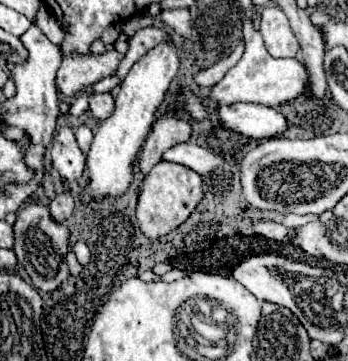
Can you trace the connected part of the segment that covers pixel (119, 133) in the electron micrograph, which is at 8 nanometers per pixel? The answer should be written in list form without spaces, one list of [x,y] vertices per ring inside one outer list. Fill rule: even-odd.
[[[162,41],[162,45],[156,45],[146,53],[146,57],[138,59],[126,79],[120,85],[120,93],[116,97],[116,109],[114,115],[108,117],[96,131],[94,143],[88,151],[88,171],[90,171],[90,185],[86,187],[86,193],[82,201],[90,201],[90,197],[100,199],[104,195],[122,195],[130,187],[132,175],[134,175],[134,159],[138,157],[138,151],[148,135],[148,129],[152,127],[156,119],[156,111],[164,103],[166,91],[176,77],[180,67],[180,55],[174,41]]]

